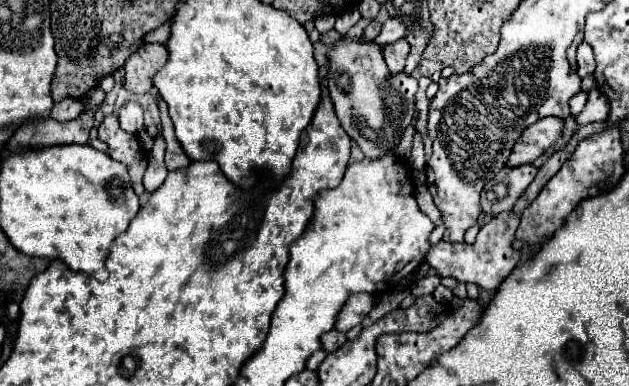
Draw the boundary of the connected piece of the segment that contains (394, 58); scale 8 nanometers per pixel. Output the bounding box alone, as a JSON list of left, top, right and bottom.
[384,39,410,73]

